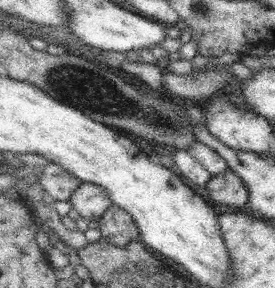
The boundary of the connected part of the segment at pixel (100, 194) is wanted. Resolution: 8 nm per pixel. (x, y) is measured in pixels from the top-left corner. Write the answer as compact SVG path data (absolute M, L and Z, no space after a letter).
M82 182L77 191L73 192L70 202L73 209L87 222L99 222L103 214L113 206L113 201L109 199L104 189L89 182Z

